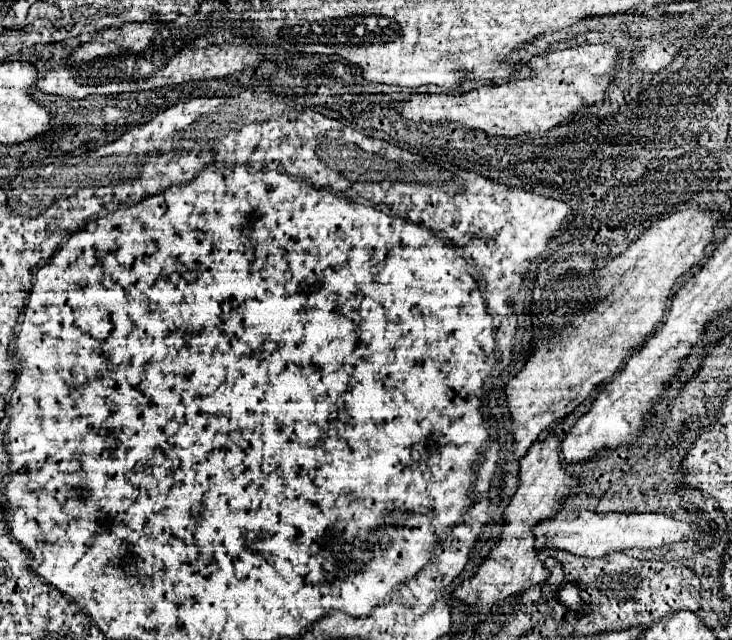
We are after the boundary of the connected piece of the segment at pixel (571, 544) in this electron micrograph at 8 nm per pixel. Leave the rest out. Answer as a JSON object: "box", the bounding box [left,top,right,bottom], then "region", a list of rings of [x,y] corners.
{"box":[533,507,707,557],"region":[[[561,507],[553,513],[555,517],[541,519],[533,527],[535,537],[535,549],[561,549],[583,557],[603,557],[613,551],[625,551],[625,549],[655,549],[663,547],[675,541],[683,539],[703,539],[707,537],[705,531],[695,529],[689,523],[675,521],[671,517],[659,515],[659,513],[641,513],[641,515],[623,515],[623,513],[607,513],[599,515],[593,511],[587,511],[585,507]]]}

